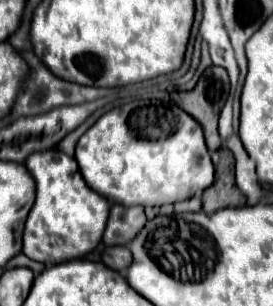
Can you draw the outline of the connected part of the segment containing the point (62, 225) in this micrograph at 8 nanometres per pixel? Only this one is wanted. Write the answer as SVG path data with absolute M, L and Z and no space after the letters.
M47 149L31 153L25 167L35 181L35 203L23 231L23 253L41 263L63 263L93 251L109 217L109 201L85 183L77 161L59 149Z

